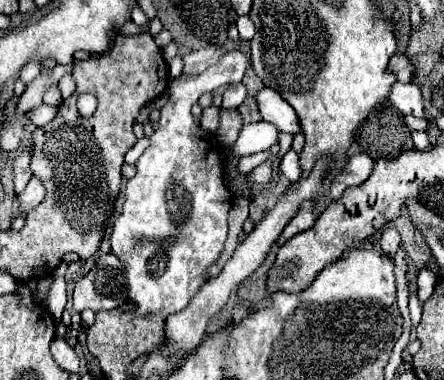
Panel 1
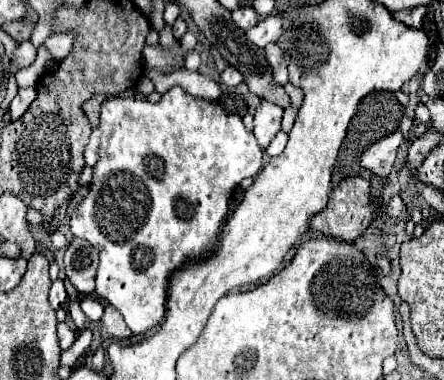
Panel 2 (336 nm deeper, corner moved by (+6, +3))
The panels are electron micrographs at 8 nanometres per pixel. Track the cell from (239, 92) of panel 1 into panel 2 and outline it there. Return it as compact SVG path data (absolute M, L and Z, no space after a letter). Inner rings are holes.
M228 66L222 74L220 74L220 80L226 84L226 86L238 86L242 82L242 74L234 68L234 66Z

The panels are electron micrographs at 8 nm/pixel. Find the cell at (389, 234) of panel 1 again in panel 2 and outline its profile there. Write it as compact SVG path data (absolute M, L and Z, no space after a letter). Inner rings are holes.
M392 196L392 200L386 204L386 216L398 218L402 210L404 210L404 200L400 196Z

